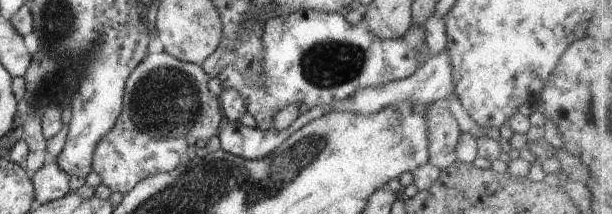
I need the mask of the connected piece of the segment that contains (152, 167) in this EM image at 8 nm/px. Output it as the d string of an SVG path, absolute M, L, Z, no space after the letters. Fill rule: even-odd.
M164 51L160 53L148 53L148 55L146 55L146 57L132 70L132 73L126 80L125 92L123 95L123 106L121 112L119 113L117 122L95 147L91 168L100 175L101 183L106 185L108 189L111 189L112 192L116 193L116 191L118 191L125 196L143 179L159 173L170 173L173 169L176 169L176 167L182 163L180 155L188 153L188 149L192 149L192 147L194 147L194 143L196 143L198 139L209 140L213 135L217 135L225 120L221 111L219 97L210 92L210 89L208 88L209 79L209 75L206 75L206 72L201 68L201 66L193 64L192 62L185 62L176 59L173 55Z

